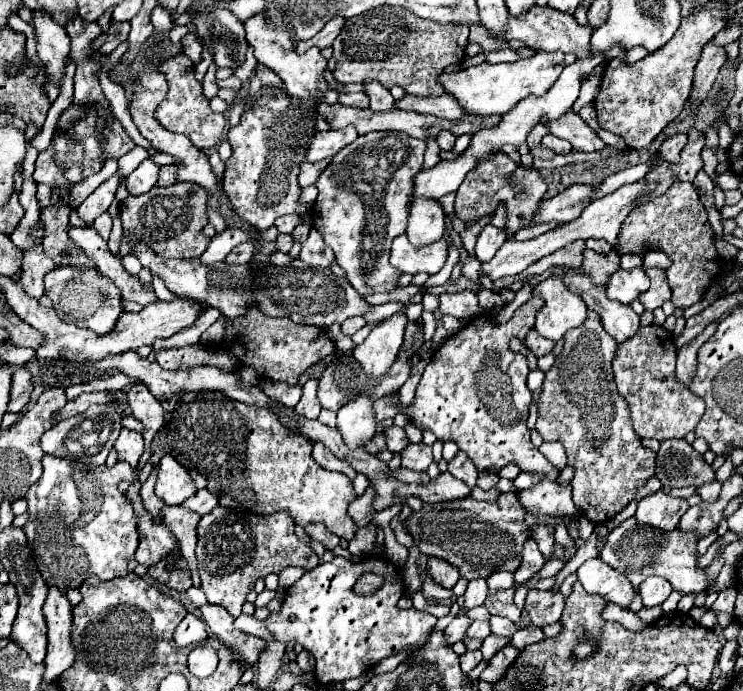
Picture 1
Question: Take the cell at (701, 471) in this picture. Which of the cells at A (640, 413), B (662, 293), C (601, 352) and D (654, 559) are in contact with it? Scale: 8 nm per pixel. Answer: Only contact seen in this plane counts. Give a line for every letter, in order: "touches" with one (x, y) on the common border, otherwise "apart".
A: touches (671, 438)
B: apart
C: touches (655, 464)
D: apart

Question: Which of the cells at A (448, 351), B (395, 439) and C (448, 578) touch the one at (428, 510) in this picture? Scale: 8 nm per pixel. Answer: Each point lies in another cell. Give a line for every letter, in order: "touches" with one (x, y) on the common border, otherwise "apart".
A: touches (520, 504)
B: apart
C: touches (448, 563)

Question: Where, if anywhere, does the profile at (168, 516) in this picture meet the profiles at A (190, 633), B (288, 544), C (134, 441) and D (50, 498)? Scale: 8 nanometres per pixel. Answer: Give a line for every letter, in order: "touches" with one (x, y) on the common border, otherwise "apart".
A: apart
B: touches (195, 553)
C: apart
D: apart

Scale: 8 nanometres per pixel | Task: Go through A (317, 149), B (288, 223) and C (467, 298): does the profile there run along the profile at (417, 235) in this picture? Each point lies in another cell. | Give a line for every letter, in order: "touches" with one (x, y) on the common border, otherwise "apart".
A: apart
B: apart
C: apart

